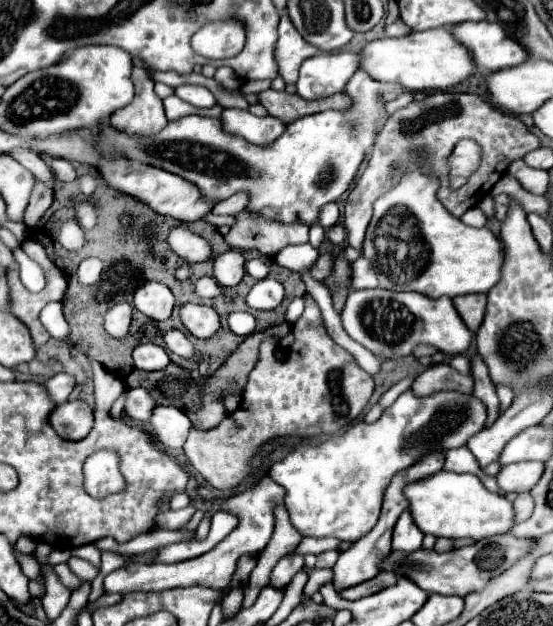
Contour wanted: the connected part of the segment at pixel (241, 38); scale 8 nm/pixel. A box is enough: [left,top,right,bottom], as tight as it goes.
[192,19,246,59]

